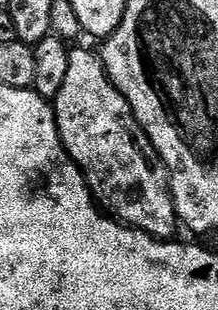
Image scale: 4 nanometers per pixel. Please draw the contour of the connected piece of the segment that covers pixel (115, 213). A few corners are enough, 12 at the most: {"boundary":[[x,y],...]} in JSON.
{"boundary":[[71,50],[52,106],[99,208],[154,239],[170,175],[101,58]]}

